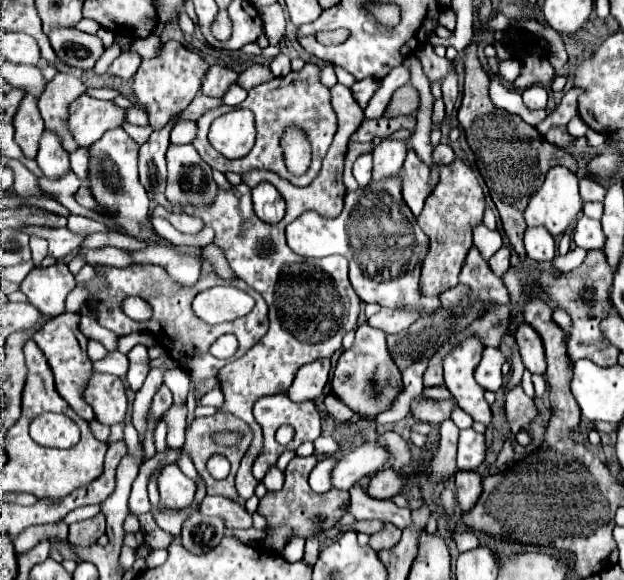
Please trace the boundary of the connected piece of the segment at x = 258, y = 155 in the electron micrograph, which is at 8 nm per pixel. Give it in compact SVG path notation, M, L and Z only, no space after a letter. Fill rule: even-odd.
M306 64L300 72L290 72L288 76L272 78L270 82L264 82L264 84L252 88L248 92L248 98L240 104L240 108L248 108L256 116L256 144L254 144L254 148L250 150L250 154L246 154L240 160L228 160L220 152L216 152L212 146L208 146L206 134L208 134L208 128L210 128L212 120L226 112L226 106L220 106L216 110L206 112L198 120L198 134L192 140L192 146L198 150L198 154L204 158L204 162L208 162L212 168L216 168L224 174L226 172L246 174L246 170L256 170L256 168L258 170L272 170L274 174L282 176L284 180L288 180L294 186L308 186L316 178L316 174L320 170L320 162L322 162L326 150L330 148L330 142L332 142L332 138L336 134L336 126L338 126L334 108L330 104L330 90L324 88L318 80L318 66L316 64ZM290 124L296 124L296 126L304 128L304 132L308 134L308 138L312 142L312 164L310 164L310 168L304 176L292 176L286 170L284 162L282 162L282 150L280 150L278 138L284 132L284 128L290 126Z

